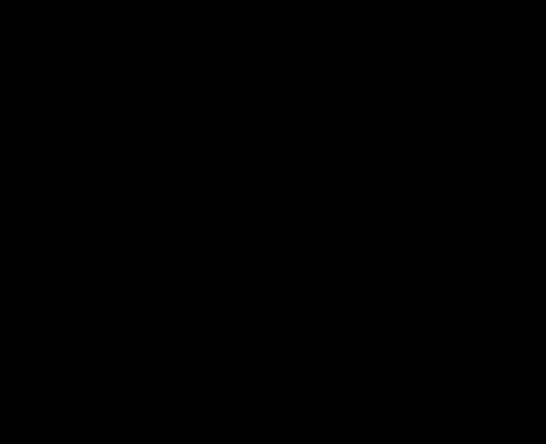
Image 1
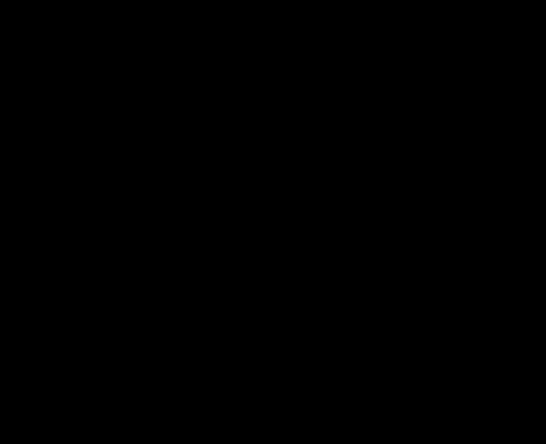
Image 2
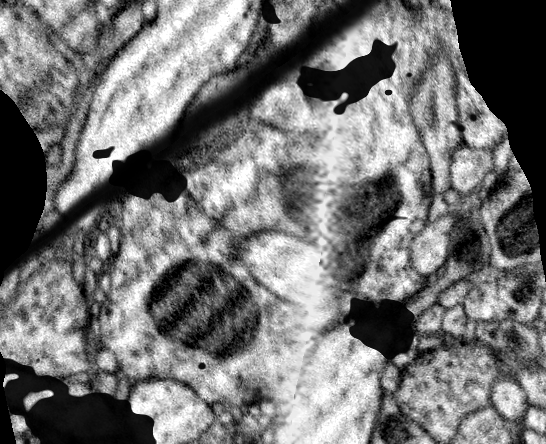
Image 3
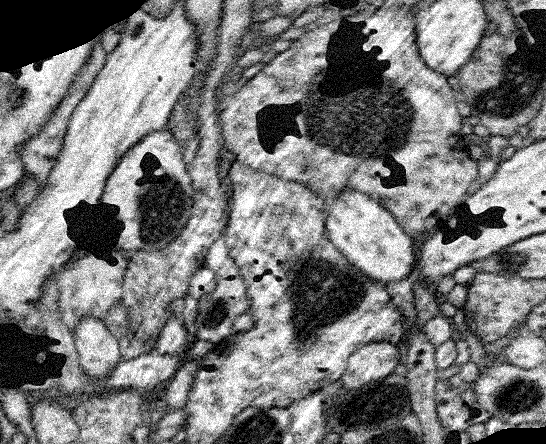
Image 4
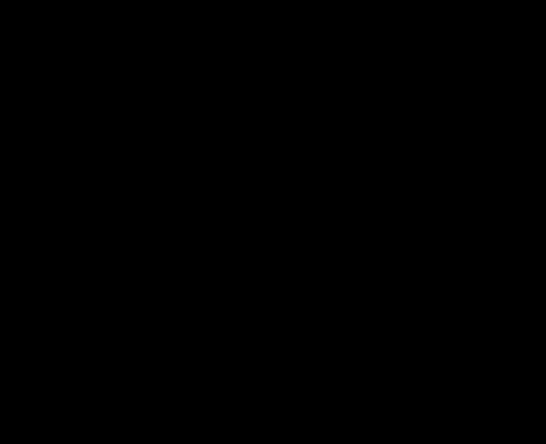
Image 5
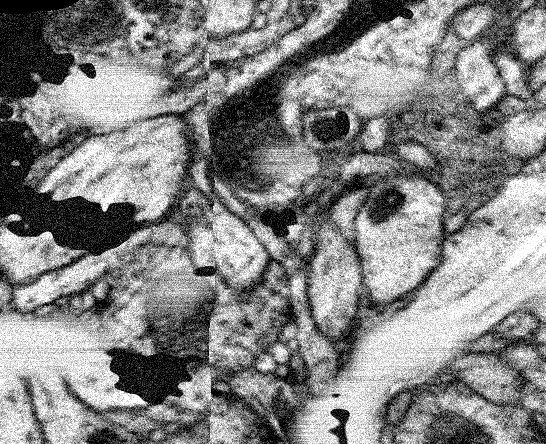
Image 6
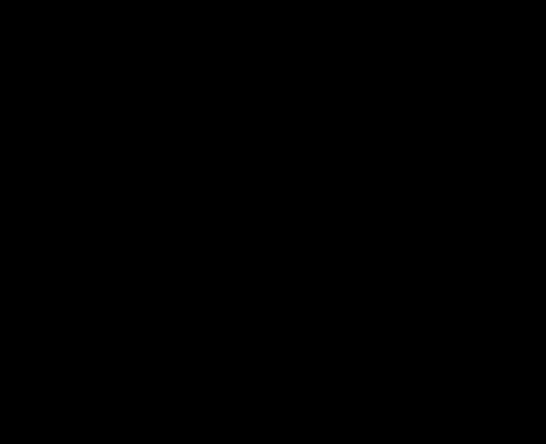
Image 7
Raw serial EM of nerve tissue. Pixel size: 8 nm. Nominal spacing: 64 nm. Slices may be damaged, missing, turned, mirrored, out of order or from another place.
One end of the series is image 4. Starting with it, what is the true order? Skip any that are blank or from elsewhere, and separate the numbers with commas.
4, 3, 6

